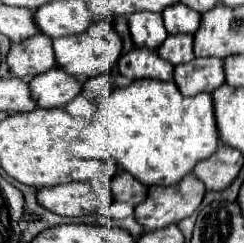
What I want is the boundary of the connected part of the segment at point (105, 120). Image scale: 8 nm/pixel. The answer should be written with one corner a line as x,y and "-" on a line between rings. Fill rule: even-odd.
134,80
130,86
114,88
110,96
98,102
92,124
82,132
78,142
74,142
76,158
104,158
116,160
118,166
130,172
134,178
144,182
146,186
174,186
186,174
194,170
200,160
210,158
218,150
218,128
214,118
214,102
210,94
198,96
182,96
174,82
160,80

